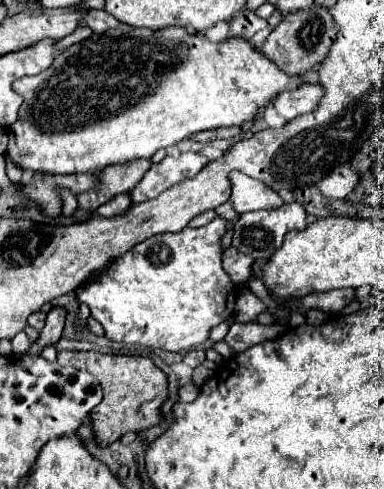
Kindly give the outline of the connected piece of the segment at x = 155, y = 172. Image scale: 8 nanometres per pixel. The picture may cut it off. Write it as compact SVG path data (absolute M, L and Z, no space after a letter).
M191 151L179 153L177 157L167 155L161 163L153 163L151 169L139 181L139 185L131 189L131 201L141 203L145 199L153 199L171 185L195 177L207 163L209 163L207 157Z

